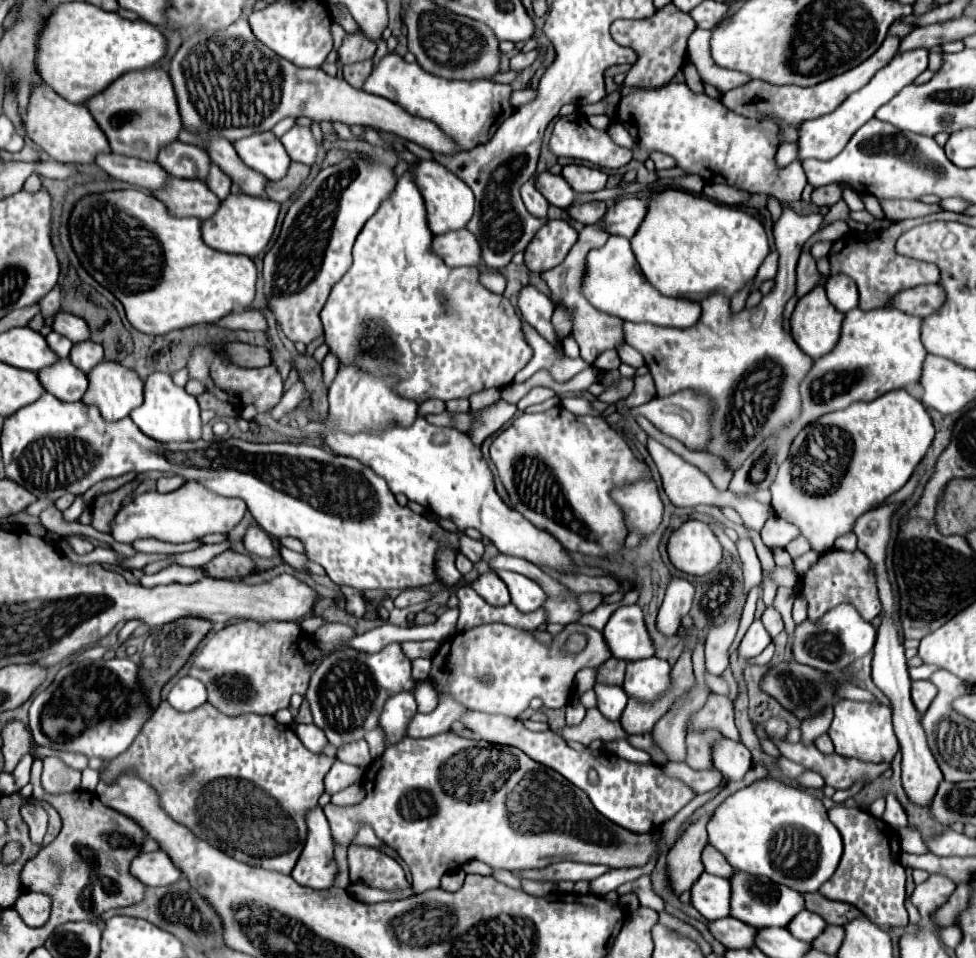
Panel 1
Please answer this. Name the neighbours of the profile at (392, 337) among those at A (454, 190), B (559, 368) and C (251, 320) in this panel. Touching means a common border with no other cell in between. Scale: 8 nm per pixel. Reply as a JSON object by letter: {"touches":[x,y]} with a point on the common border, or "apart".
{"A":{"touches":[423,200]},"B":{"touches":[529,348]},"C":"apart"}

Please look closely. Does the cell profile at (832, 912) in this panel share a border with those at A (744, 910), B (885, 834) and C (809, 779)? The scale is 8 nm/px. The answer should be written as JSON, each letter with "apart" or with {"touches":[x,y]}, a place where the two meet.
{"A":{"touches":[804,901]},"B":{"touches":[841,901]},"C":"apart"}

